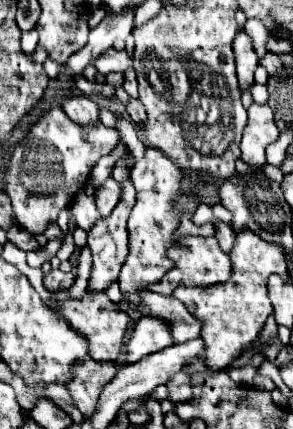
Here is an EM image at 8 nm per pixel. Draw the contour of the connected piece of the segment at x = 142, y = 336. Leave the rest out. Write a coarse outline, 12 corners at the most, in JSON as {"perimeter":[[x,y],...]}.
{"perimeter":[[135,322],[125,360],[135,362],[173,344],[169,322]]}

